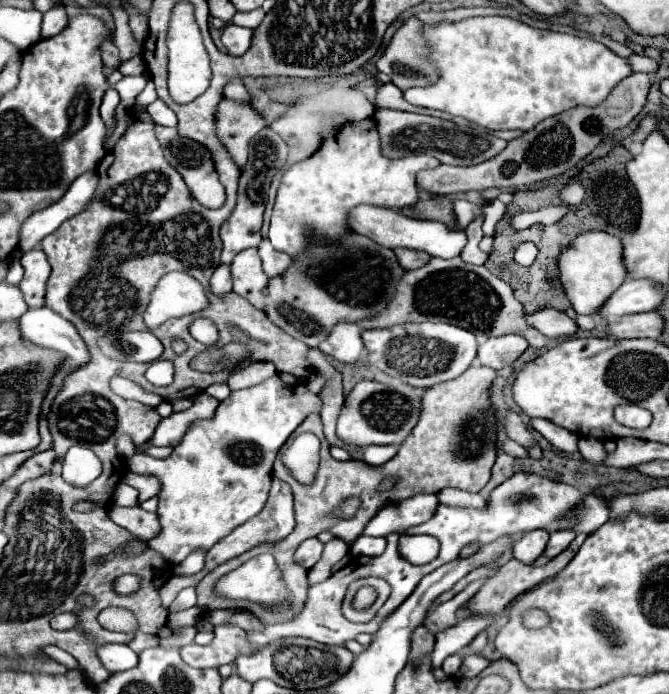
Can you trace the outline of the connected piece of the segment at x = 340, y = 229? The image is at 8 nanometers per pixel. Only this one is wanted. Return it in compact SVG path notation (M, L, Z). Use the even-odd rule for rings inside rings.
M366 118L360 122L354 122L354 120L336 122L332 128L324 128L322 146L318 148L318 152L314 152L308 160L292 164L284 172L276 194L276 204L272 210L268 238L272 236L272 246L276 250L282 250L290 256L300 254L310 242L314 242L316 236L322 240L338 240L338 236L348 232L348 226L346 226L348 208L354 208L358 204L376 204L392 210L412 206L418 200L416 172L436 168L438 164L440 162L430 154L410 154L402 160L388 160L380 156L380 148L376 144L376 124L372 118Z

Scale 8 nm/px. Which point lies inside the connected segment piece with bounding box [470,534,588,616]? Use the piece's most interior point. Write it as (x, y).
(510, 580)

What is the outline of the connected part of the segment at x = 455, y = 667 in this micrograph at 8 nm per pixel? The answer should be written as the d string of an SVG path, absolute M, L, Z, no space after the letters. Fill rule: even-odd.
M455 654L446 658L441 668L447 676L453 676L459 671L461 663L462 660L460 656Z

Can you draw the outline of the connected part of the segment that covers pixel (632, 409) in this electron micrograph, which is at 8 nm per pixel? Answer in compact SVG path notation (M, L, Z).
M632 402L617 406L614 410L614 416L617 422L634 429L647 428L652 421L650 411Z

